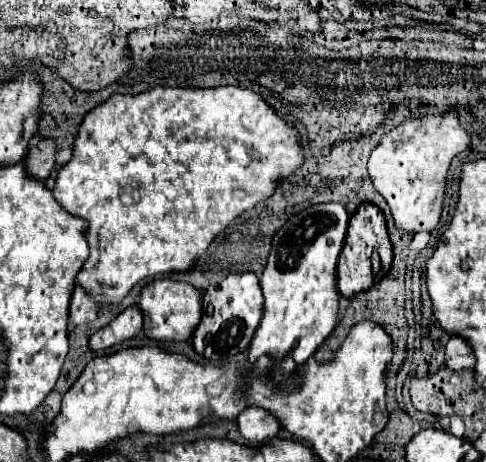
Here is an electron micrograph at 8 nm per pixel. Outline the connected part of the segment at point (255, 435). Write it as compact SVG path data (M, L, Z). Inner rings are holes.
M258 406L242 410L242 414L238 414L236 422L238 422L242 436L252 444L266 442L266 440L274 438L280 430L278 420L268 410L262 410Z

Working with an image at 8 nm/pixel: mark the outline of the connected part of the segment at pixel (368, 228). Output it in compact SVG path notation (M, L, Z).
M362 204L350 220L348 236L342 254L338 258L336 282L340 296L352 298L354 294L360 294L362 290L374 286L374 282L380 282L386 276L386 270L390 270L390 262L392 262L392 246L386 230L386 220L374 204Z

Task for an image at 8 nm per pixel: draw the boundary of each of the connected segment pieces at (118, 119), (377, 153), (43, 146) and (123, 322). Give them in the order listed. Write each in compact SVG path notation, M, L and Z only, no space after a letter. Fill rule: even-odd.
M222 86L222 88L152 88L152 90L148 90L148 92L134 94L134 96L132 96L132 94L112 94L104 104L100 104L98 108L94 108L92 112L86 114L86 118L84 118L84 122L82 122L82 126L80 126L80 130L78 130L76 142L74 142L72 160L70 160L66 166L62 166L62 168L58 170L58 180L56 180L56 186L54 186L54 198L58 200L58 204L64 206L70 214L80 216L80 218L86 218L88 224L90 224L90 228L88 228L90 256L88 256L88 260L84 262L82 270L78 272L76 284L80 284L88 294L92 294L96 302L120 302L120 300L122 300L140 280L144 280L144 278L156 278L156 276L162 276L162 274L176 274L176 272L188 272L188 270L192 270L192 268L194 268L194 262L210 248L210 242L214 242L214 238L216 238L222 230L225 230L234 218L238 218L238 216L244 214L246 210L252 210L252 208L258 206L260 202L268 200L268 196L272 196L274 190L276 190L284 180L288 180L290 176L294 176L294 174L302 168L302 164L304 164L304 150L302 150L302 144L300 144L300 134L298 134L298 130L296 130L294 126L290 126L286 120L282 120L280 116L276 116L276 112L272 110L272 106L268 106L268 102L266 102L258 92L254 92L254 90L246 90L246 88L240 88L240 86Z
M452 106L446 114L408 118L380 140L368 158L368 174L374 188L388 202L398 228L416 234L438 226L448 168L452 160L468 148L468 144L470 134L460 126L456 106Z
M44 138L38 144L30 146L26 168L38 180L46 180L56 166L56 142L52 138Z
M130 306L120 316L116 316L108 326L104 326L96 334L92 334L88 340L88 346L92 350L110 348L124 340L130 340L140 328L142 328L142 312L138 306Z

